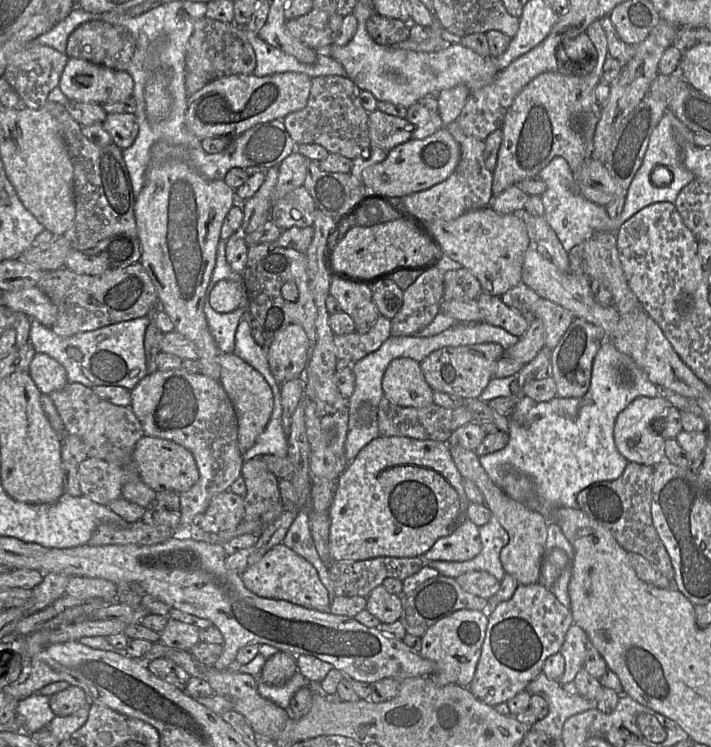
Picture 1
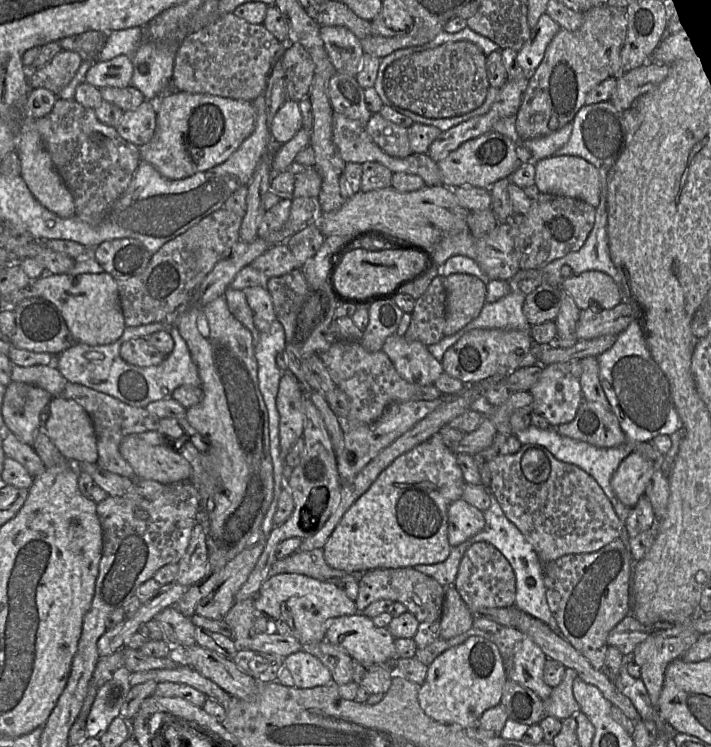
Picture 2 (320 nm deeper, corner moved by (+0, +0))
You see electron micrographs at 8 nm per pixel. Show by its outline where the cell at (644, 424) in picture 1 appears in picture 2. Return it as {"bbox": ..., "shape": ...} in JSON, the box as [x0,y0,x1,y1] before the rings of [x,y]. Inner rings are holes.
{"bbox":[611,451,654,508],"shape":[[[632,451],[613,473],[611,486],[617,498],[627,507],[633,508],[644,495],[654,468],[648,459]]]}

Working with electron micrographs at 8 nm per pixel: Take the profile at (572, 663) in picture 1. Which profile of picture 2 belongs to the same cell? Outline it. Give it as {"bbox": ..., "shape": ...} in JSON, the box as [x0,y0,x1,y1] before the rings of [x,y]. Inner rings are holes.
{"bbox":[545,668,580,720],"shape":[[[566,668],[559,685],[552,689],[545,700],[545,714],[563,720],[574,717],[580,711],[580,706],[573,694],[573,682],[578,677],[574,669]]]}

